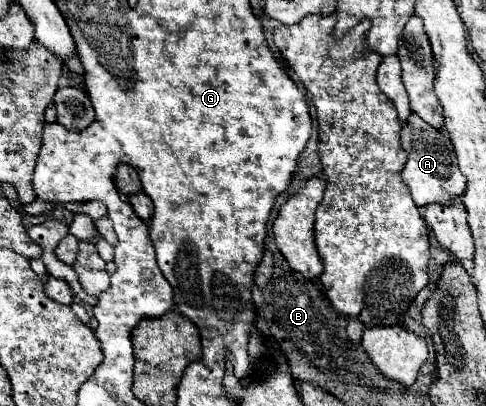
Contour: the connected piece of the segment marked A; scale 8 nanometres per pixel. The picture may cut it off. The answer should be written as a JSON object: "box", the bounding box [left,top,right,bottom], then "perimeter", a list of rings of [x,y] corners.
{"box":[401,112,465,206],"perimeter":[[[411,112],[401,128],[401,148],[407,152],[407,164],[401,172],[401,178],[407,184],[417,206],[425,206],[431,202],[449,204],[451,198],[463,194],[465,178],[459,172],[457,158],[447,134],[439,132],[423,118],[419,118],[415,112]]]}

